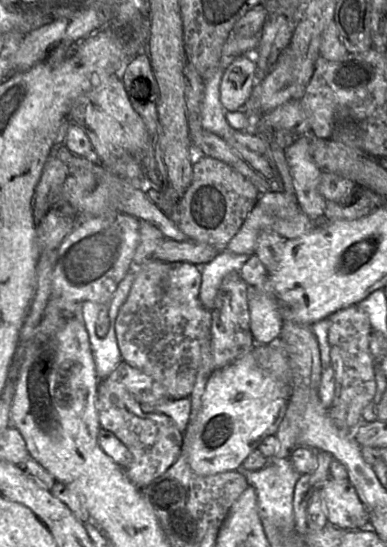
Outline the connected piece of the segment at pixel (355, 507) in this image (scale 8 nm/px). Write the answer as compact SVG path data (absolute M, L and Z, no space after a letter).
M328 479L320 488L327 521L342 529L358 530L370 527L369 514L360 500L356 489L347 480Z

